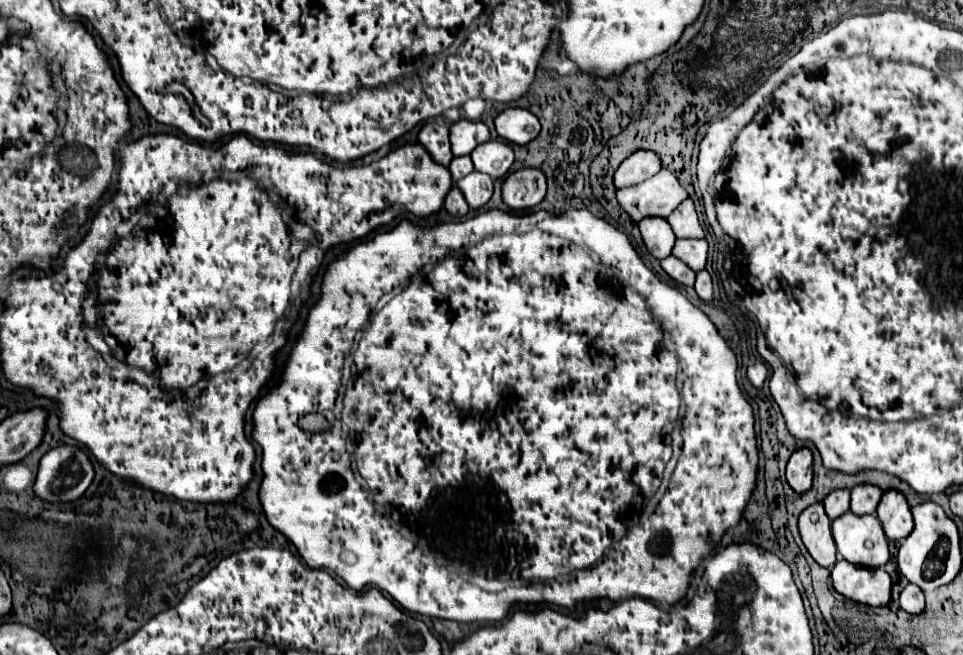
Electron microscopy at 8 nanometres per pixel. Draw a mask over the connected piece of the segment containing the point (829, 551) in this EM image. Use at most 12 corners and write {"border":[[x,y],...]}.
{"border":[[821,504],[799,516],[805,548],[819,566],[833,568],[837,548]]}

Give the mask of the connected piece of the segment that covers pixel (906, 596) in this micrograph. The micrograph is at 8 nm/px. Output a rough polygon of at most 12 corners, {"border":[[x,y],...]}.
{"border":[[907,584],[901,592],[901,608],[909,614],[925,610],[921,588]]}

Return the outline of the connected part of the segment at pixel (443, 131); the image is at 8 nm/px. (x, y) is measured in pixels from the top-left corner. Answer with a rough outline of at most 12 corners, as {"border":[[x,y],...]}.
{"border":[[425,124],[419,142],[435,162],[447,166],[453,160],[449,126]]}

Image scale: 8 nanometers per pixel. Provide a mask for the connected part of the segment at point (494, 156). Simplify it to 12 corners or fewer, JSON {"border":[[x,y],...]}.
{"border":[[495,140],[479,144],[469,156],[475,170],[505,176],[513,150]]}

